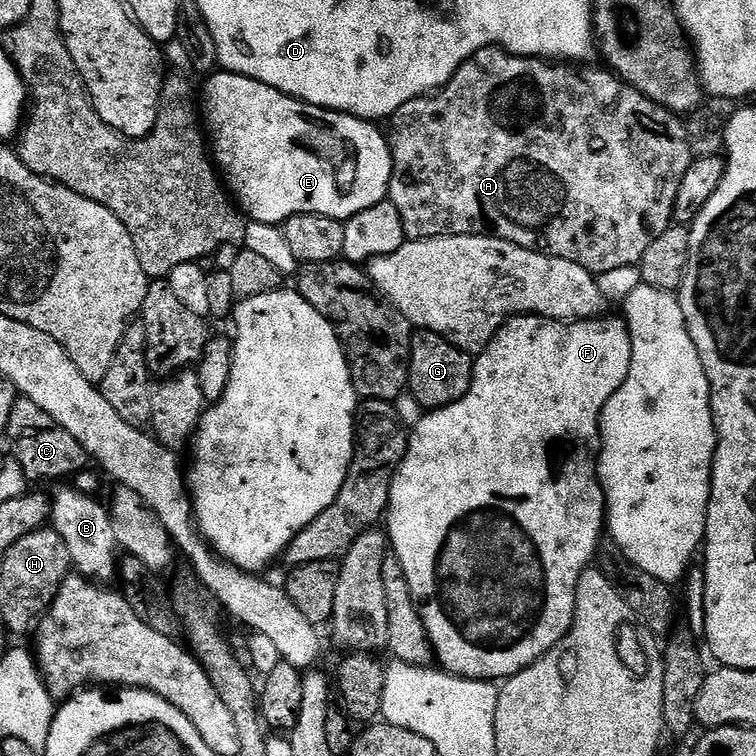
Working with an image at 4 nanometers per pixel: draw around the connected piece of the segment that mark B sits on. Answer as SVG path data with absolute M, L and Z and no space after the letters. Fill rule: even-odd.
M60 486L51 497L50 526L66 542L73 569L93 582L112 582L118 576L118 545L114 536L112 513L96 501L95 495L79 492L75 486ZM112 580L112 581L108 581Z

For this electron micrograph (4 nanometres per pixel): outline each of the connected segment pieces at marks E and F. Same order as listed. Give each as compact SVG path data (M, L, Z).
M217 70L207 77L204 84L204 104L202 100L202 120L206 125L206 136L210 141L210 152L214 164L222 173L223 183L227 191L234 197L235 203L242 209L249 221L271 225L283 225L284 221L298 214L322 214L335 220L349 220L354 214L362 214L362 210L370 210L378 202L382 202L388 194L392 177L392 147L388 145L387 135L379 132L377 125L361 116L347 116L345 112L331 112L329 108L319 108L307 104L304 100L295 100L293 96L282 94L254 78L239 76L236 72Z
M513 316L496 331L487 348L475 357L472 385L466 395L445 408L425 411L421 421L411 429L404 460L390 486L386 531L391 551L398 562L402 562L406 582L410 582L410 594L426 626L435 659L443 671L451 672L453 676L470 680L506 681L563 645L564 635L572 629L578 578L597 559L606 532L604 488L600 484L593 449L591 452L588 447L591 444L593 447L600 435L600 416L606 402L610 402L622 382L626 382L626 374L630 374L632 357L627 323L620 318L604 319L561 322L548 320L544 316Z

